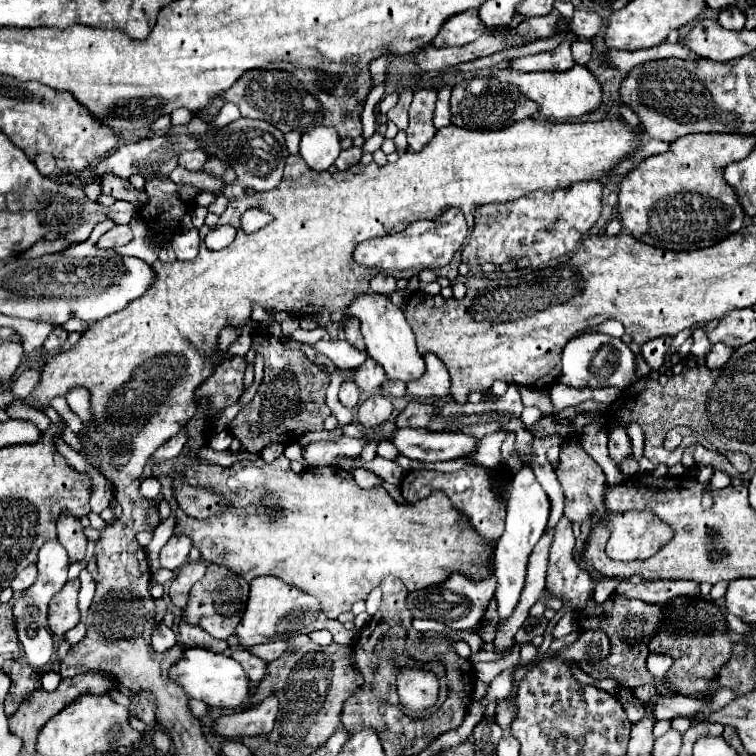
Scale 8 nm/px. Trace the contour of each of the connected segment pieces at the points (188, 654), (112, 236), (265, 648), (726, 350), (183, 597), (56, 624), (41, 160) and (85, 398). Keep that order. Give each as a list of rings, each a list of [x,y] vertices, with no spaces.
[[[188,647],[184,649],[182,657],[170,665],[168,677],[180,685],[188,697],[200,699],[210,707],[220,707],[220,709],[242,709],[244,703],[248,703],[250,697],[250,681],[246,679],[246,673],[234,659],[228,655],[218,655],[202,647]]]
[[[116,225],[112,231],[104,233],[98,239],[98,247],[100,249],[112,249],[112,247],[118,247],[118,245],[126,245],[130,239],[132,239],[130,227],[128,225]]]
[[[272,641],[272,643],[252,645],[252,647],[248,647],[248,651],[252,655],[258,655],[262,661],[270,663],[270,659],[278,659],[278,655],[282,655],[282,651],[286,651],[286,641]]]
[[[724,343],[712,345],[712,349],[706,355],[706,367],[708,369],[718,369],[720,365],[724,365],[730,359],[732,353],[734,353],[734,347],[726,347]]]
[[[190,561],[190,563],[182,565],[180,571],[178,571],[178,575],[172,579],[172,585],[170,585],[172,603],[180,605],[182,609],[186,609],[188,593],[192,589],[192,585],[198,579],[202,579],[204,573],[206,573],[206,563],[202,563],[202,561]]]
[[[68,581],[58,595],[48,605],[48,627],[54,635],[62,637],[66,631],[78,625],[80,611],[78,611],[78,589],[80,581]]]
[[[38,155],[38,157],[34,159],[34,163],[36,163],[36,167],[38,167],[38,171],[40,171],[42,175],[52,175],[54,169],[56,169],[56,161],[54,161],[52,155]]]
[[[76,387],[70,389],[66,393],[66,403],[70,405],[70,409],[84,421],[86,427],[90,427],[90,423],[94,423],[92,419],[92,409],[90,409],[90,393],[84,387]]]

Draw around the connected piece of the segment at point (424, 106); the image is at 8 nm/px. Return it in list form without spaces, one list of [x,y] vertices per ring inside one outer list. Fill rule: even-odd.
[[[416,89],[410,105],[410,125],[406,129],[408,145],[414,151],[422,151],[422,147],[436,135],[436,127],[432,123],[434,103],[436,103],[434,89]]]

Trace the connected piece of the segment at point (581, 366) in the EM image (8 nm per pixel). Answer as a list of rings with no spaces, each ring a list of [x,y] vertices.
[[[584,333],[576,339],[570,339],[562,351],[562,373],[558,383],[576,389],[598,389],[598,387],[616,387],[624,391],[630,383],[636,381],[636,367],[634,367],[634,353],[622,339],[614,339],[604,333]]]

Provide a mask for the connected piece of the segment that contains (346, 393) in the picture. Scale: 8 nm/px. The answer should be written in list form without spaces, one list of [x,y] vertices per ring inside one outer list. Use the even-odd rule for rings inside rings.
[[[346,381],[346,383],[342,383],[342,387],[340,387],[338,399],[340,399],[340,403],[342,403],[346,409],[354,409],[354,407],[360,403],[360,391],[354,387],[354,383]]]

